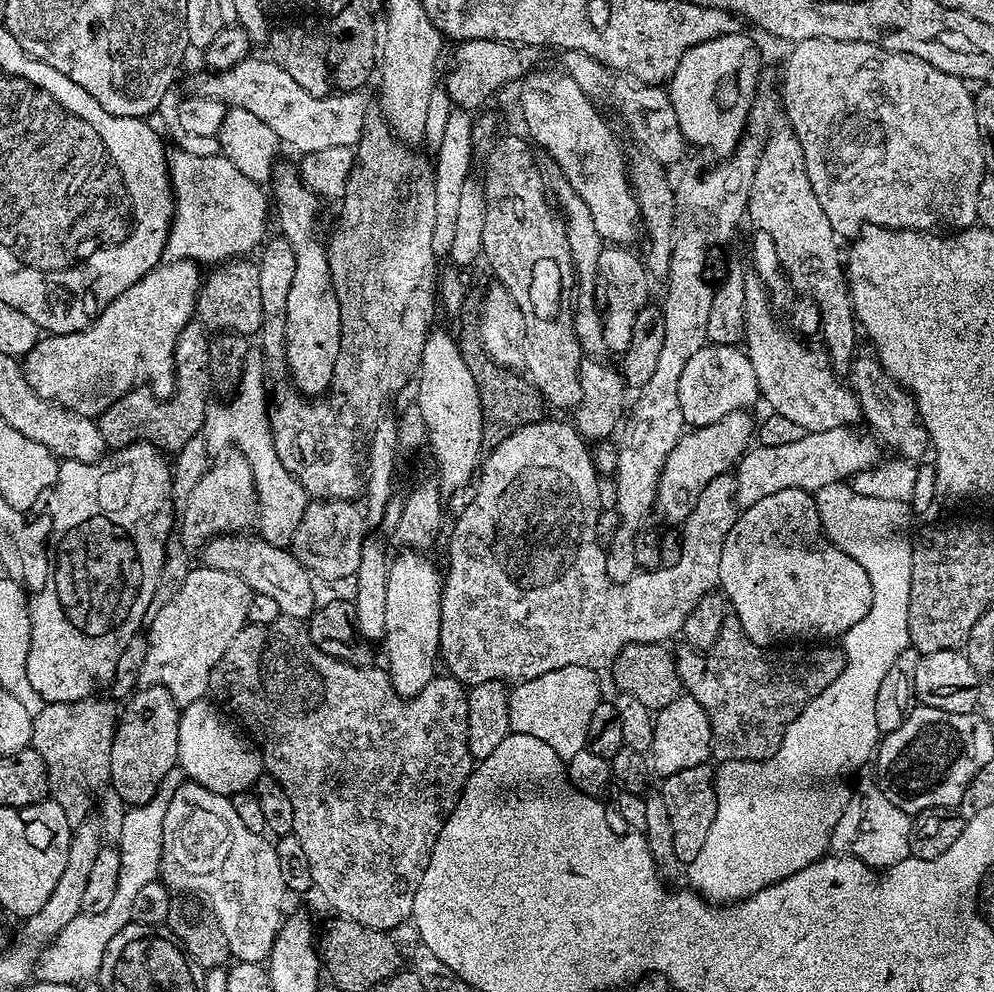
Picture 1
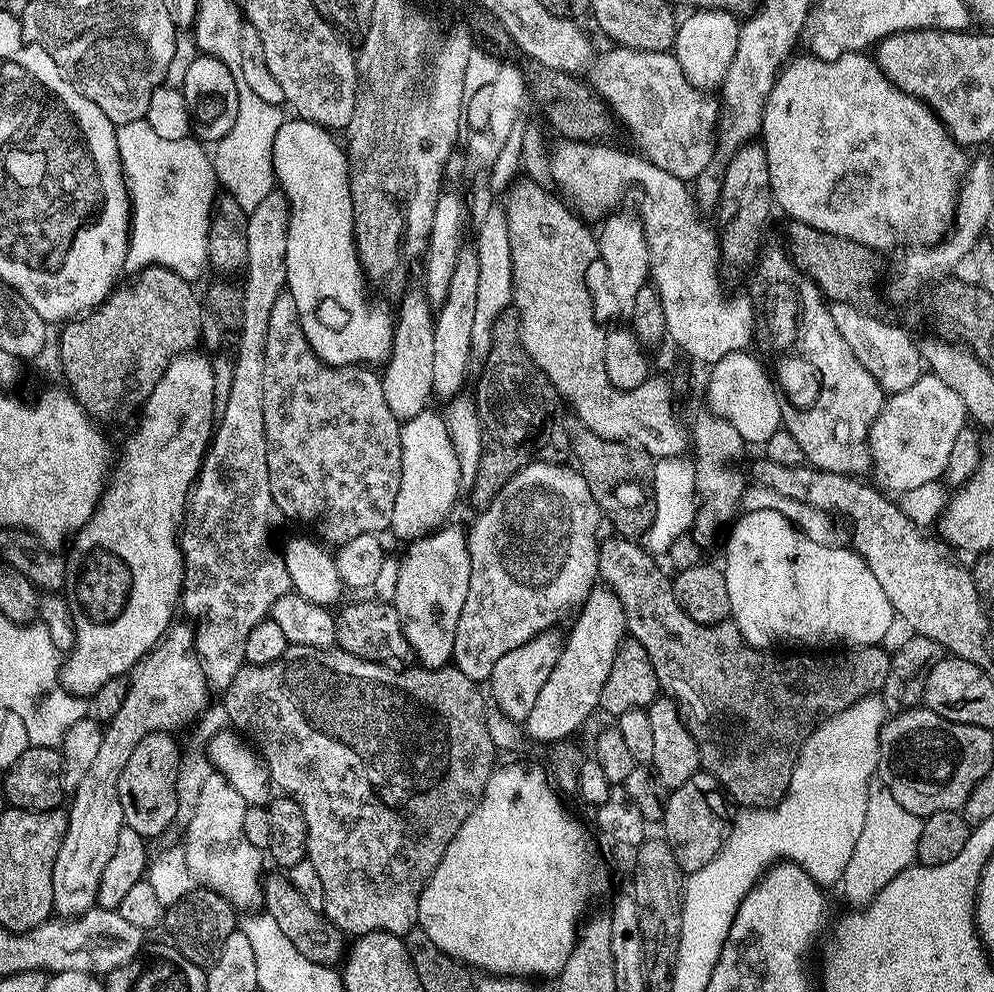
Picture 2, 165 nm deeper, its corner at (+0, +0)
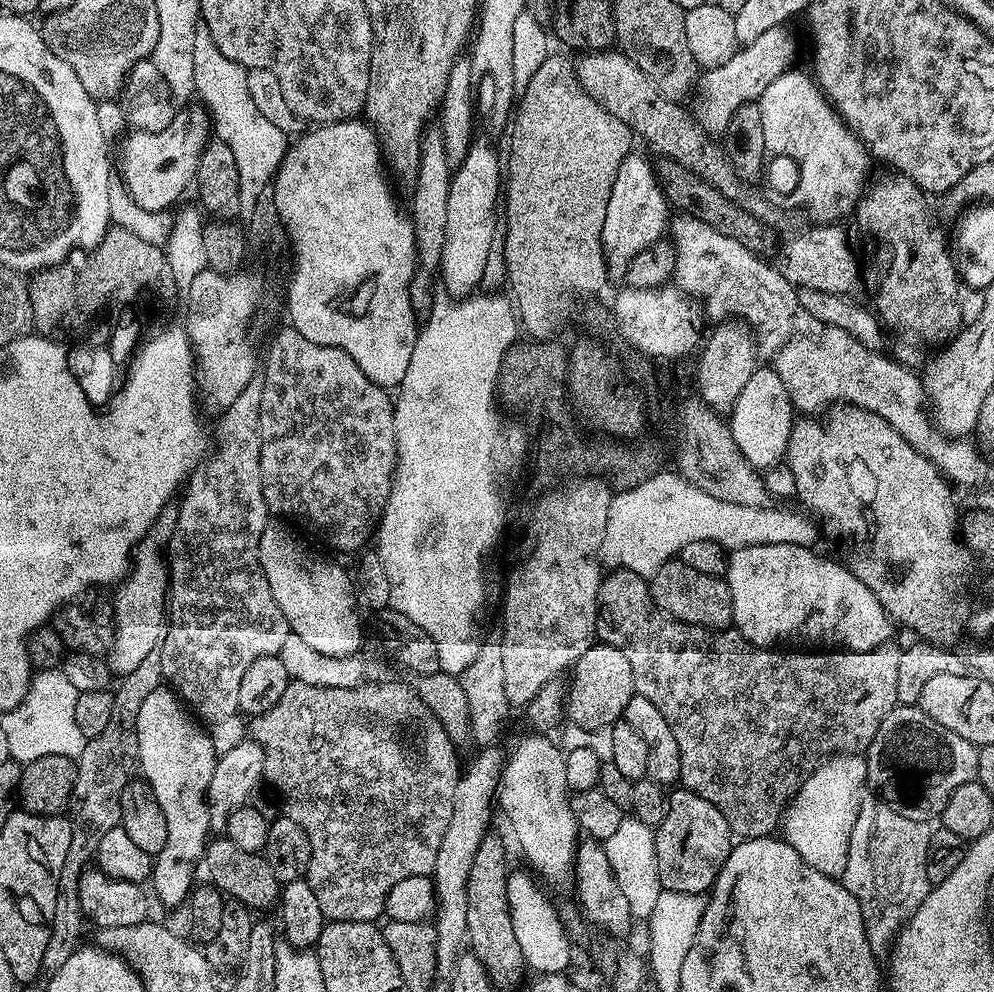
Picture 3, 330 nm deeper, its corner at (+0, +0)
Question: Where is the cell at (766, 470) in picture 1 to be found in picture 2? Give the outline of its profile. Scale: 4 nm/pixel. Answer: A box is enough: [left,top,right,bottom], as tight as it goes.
[868,374,965,494]

